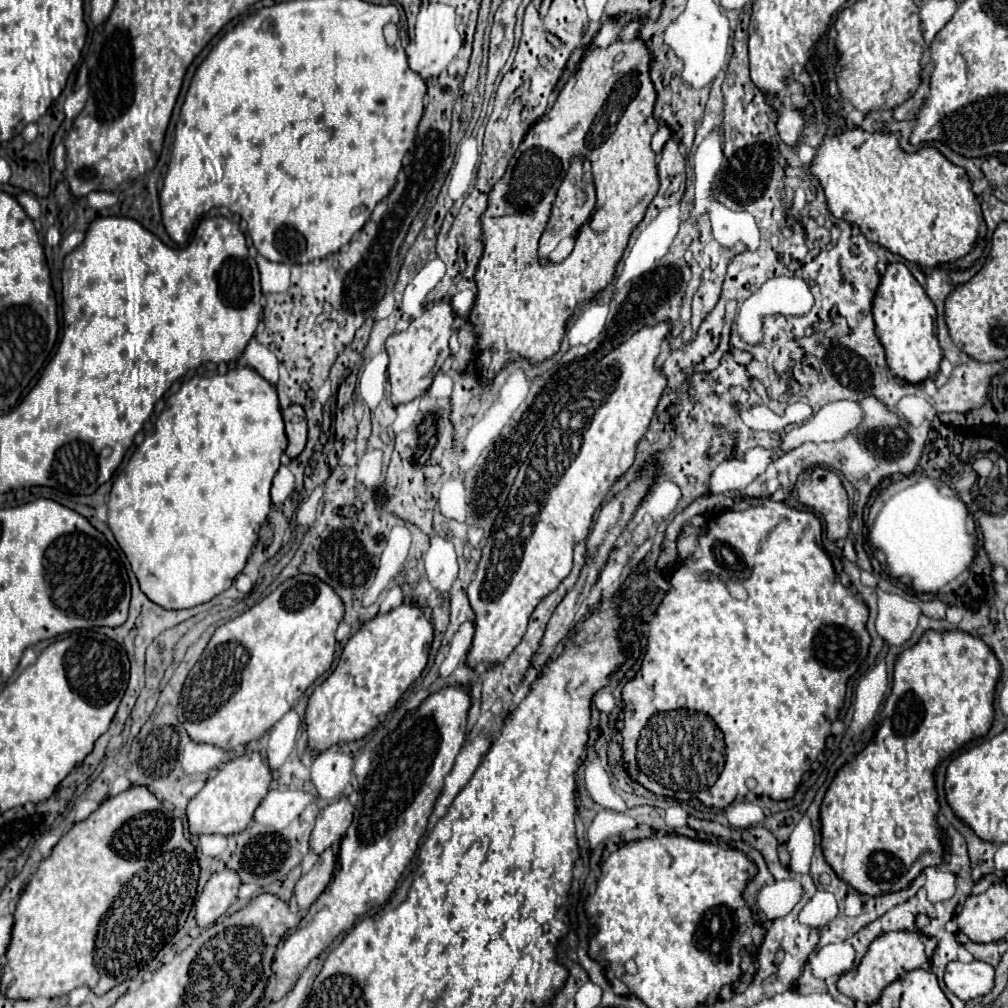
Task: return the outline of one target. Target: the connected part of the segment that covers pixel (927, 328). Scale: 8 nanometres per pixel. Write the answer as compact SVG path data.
M902 262L888 264L876 290L872 312L876 322L876 334L886 350L886 360L894 376L910 384L920 384L926 378L938 374L944 356L938 344L938 336L934 332L936 308L926 296L924 288L916 282L916 278Z

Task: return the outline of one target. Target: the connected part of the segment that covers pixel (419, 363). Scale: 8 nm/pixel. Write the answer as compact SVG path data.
M434 302L424 310L420 318L414 318L404 332L396 332L386 340L386 350L390 356L388 364L388 380L390 380L390 400L394 406L406 404L418 396L422 396L434 376L440 372L444 360L450 356L448 340L454 334L454 312L450 302Z

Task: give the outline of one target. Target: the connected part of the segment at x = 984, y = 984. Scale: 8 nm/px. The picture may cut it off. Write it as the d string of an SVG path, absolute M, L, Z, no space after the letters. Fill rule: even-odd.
M982 960L970 964L950 962L946 966L944 982L960 1000L978 1000L994 988L994 968Z

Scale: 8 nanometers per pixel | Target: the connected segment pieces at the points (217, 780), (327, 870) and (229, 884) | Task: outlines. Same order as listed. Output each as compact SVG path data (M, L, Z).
M246 752L226 762L216 776L208 778L204 788L188 804L190 834L238 834L252 822L258 804L264 800L272 784L272 770L260 752Z
M336 846L326 848L320 854L314 868L298 880L298 884L294 888L294 896L296 896L298 908L302 912L306 912L316 902L316 898L324 892L324 888L332 880L332 874L334 874L334 868L336 868L336 854L338 854Z
M230 868L212 874L204 886L202 896L196 902L198 926L206 928L214 924L232 906L232 902L236 902L240 884L242 880L238 880L238 872L230 872Z

